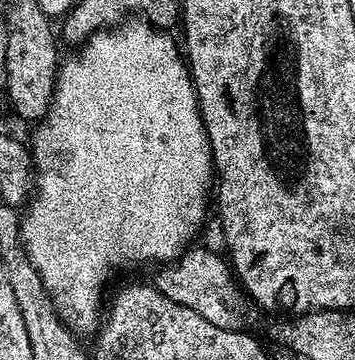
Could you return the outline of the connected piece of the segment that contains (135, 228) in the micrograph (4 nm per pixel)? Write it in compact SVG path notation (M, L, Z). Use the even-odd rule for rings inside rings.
M125 20L118 26L95 31L87 42L79 47L77 54L59 63L56 72L56 88L52 91L52 102L48 112L35 123L30 142L30 157L34 170L34 193L26 203L20 220L20 241L30 264L42 278L46 292L56 306L56 313L65 326L76 336L91 335L102 321L102 302L104 285L115 270L124 270L127 266L136 266L139 262L167 264L179 259L185 250L193 245L192 237L205 229L210 206L208 189L214 186L214 165L212 163L212 144L200 115L200 104L196 98L196 85L192 82L192 72L188 68L181 47L171 38L171 33L151 26L143 20Z

